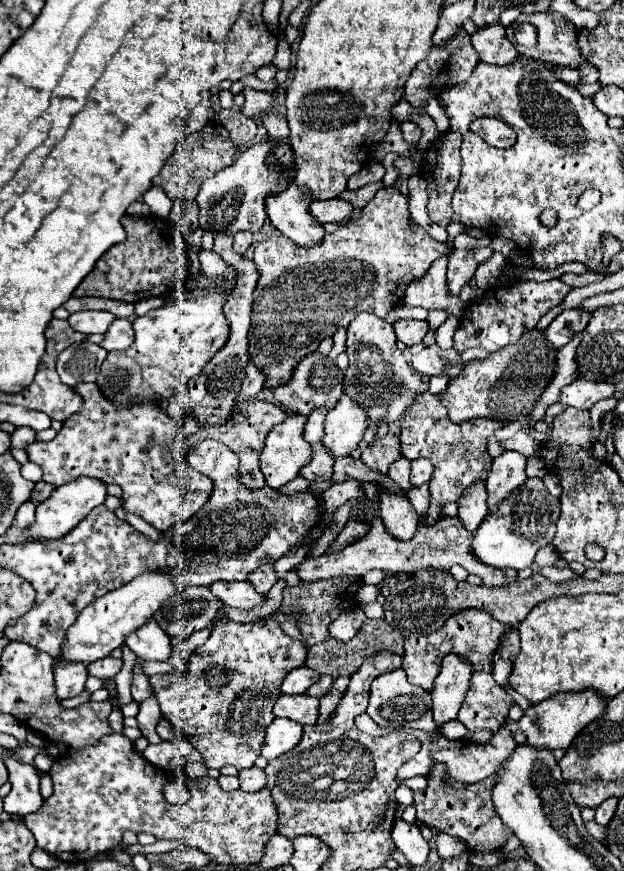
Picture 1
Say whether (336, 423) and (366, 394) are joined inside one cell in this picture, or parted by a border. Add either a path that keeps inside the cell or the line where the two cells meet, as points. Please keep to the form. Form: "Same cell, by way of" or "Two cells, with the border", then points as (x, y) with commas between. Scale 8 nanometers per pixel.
Two cells, with the border (344, 393), (359, 401), (359, 404), (366, 410), (370, 420), (369, 427)

